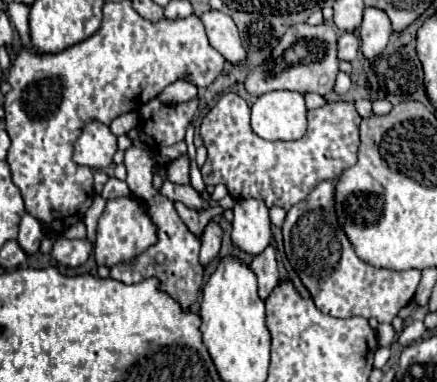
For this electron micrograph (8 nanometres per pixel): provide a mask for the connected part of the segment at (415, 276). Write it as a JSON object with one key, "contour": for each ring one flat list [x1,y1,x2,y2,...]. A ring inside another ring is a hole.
{"contour":[[336,181,320,183,306,199,296,203,286,213,282,225,284,251,302,279,302,285,310,291,314,305,332,317,376,317,378,323,392,323,398,311,412,301,416,287,420,283,420,271,388,271,376,269,364,263,348,243,340,223,336,223,332,187]]}

